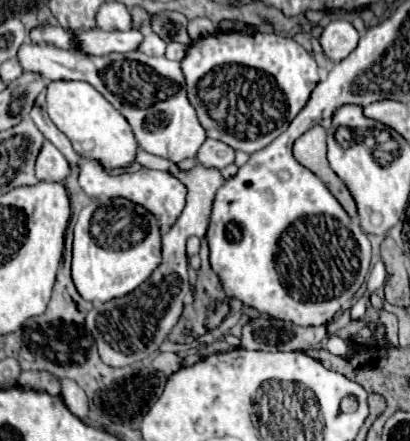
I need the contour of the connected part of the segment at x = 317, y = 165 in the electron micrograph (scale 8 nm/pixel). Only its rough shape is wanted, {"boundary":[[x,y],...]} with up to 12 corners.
{"boundary":[[325,129],[305,131],[295,141],[295,159],[313,171],[349,213],[357,207],[325,157]]}

